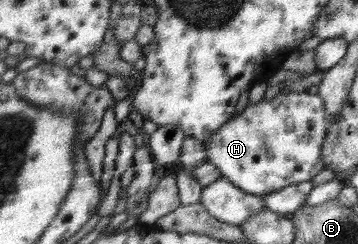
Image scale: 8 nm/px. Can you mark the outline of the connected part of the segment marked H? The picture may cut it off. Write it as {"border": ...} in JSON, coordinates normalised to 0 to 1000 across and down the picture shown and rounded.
{"border":[[[785,373],[768,398],[735,402],[718,422],[690,426],[682,451],[662,459],[656,484],[612,520],[573,578],[578,664],[612,693],[617,721],[707,799],[732,803],[746,787],[779,779],[807,754],[858,746],[891,701],[902,701],[897,668],[899,602],[911,578],[913,520],[911,426],[888,385],[849,377]]]}

